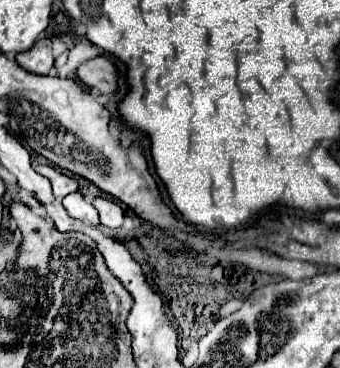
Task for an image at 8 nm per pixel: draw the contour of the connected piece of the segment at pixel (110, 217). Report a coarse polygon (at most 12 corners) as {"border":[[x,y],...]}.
{"border":[[97,197],[93,207],[109,229],[123,225],[125,211],[109,199]]}

